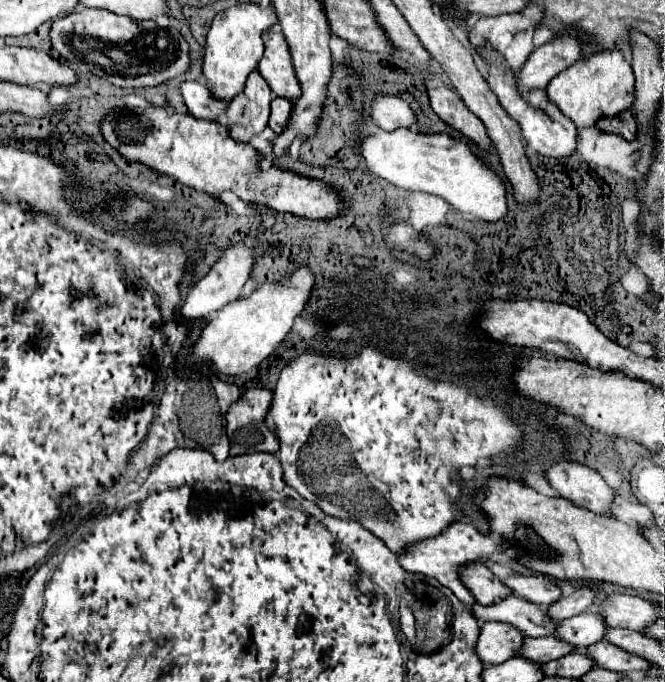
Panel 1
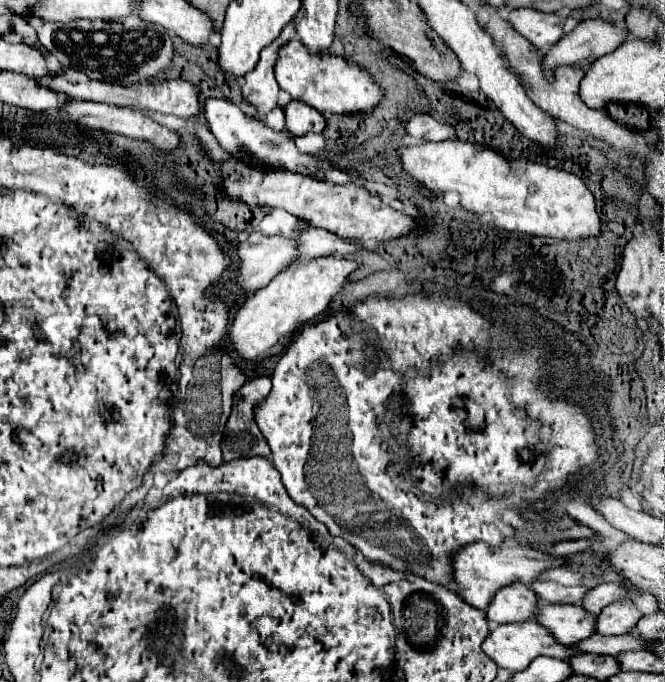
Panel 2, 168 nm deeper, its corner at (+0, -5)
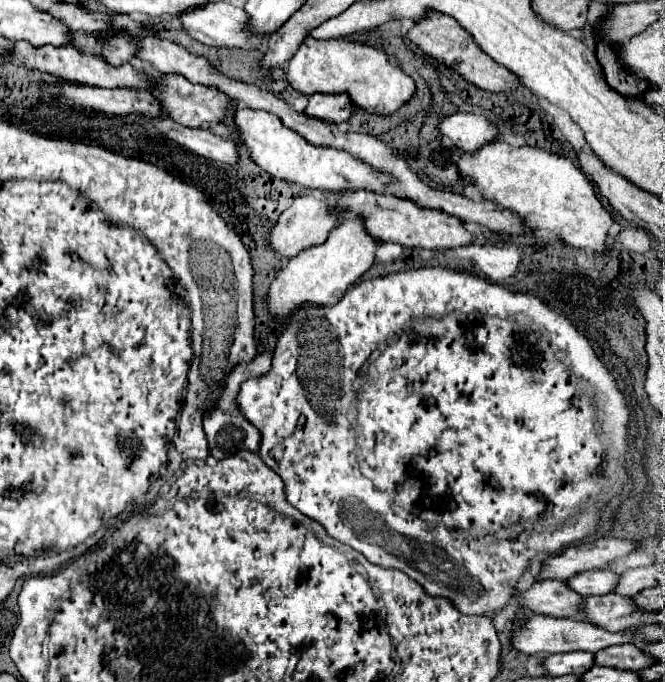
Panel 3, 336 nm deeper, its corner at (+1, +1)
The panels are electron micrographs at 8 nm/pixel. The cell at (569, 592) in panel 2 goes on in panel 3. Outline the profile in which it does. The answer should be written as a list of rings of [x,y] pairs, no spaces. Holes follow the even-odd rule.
[[[589,570],[579,572],[565,580],[565,584],[575,590],[581,596],[595,596],[595,594],[609,594],[613,590],[613,584],[617,582],[617,576],[609,570]]]

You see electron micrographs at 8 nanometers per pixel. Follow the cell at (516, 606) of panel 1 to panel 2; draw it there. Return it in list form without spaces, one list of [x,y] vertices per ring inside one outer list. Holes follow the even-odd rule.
[[[540,604],[536,622],[548,628],[560,644],[570,646],[596,634],[596,618],[596,614],[578,604]]]

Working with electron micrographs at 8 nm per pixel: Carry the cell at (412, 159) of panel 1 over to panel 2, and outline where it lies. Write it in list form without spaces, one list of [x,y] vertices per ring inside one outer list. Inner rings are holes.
[[[462,140],[428,142],[398,150],[404,170],[434,194],[458,192],[462,206],[474,214],[492,214],[498,228],[556,240],[600,236],[600,216],[592,192],[580,176],[518,158],[510,162],[500,152]]]

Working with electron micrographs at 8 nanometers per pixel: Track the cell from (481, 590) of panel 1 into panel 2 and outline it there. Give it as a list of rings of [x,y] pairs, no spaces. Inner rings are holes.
[[[510,584],[496,592],[488,606],[488,620],[498,624],[534,620],[538,614],[540,598],[524,584]]]

